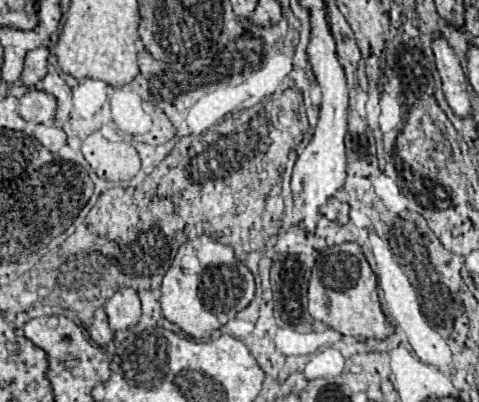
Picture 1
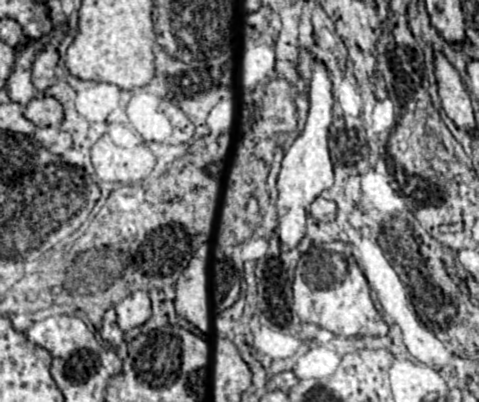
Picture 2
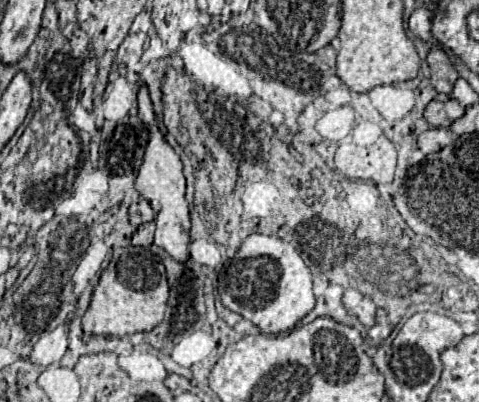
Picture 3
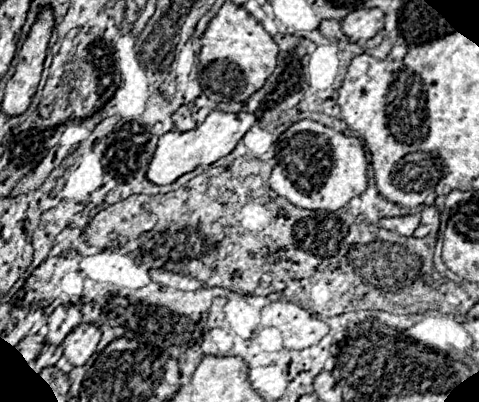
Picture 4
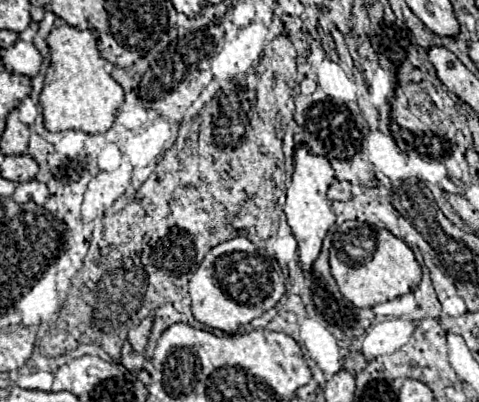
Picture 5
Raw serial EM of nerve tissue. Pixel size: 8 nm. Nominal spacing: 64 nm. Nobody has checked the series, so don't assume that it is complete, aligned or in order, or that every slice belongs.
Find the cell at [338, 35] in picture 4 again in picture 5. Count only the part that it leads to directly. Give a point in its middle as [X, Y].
[356, 362]

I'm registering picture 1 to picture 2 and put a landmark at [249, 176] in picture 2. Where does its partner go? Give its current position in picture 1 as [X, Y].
[264, 179]

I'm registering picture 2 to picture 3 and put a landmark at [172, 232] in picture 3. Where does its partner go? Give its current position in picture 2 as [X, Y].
[289, 229]

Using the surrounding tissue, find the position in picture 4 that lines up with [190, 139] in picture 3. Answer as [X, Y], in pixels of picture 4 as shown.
[161, 206]

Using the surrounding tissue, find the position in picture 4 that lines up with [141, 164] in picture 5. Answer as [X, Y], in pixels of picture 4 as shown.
[253, 306]

